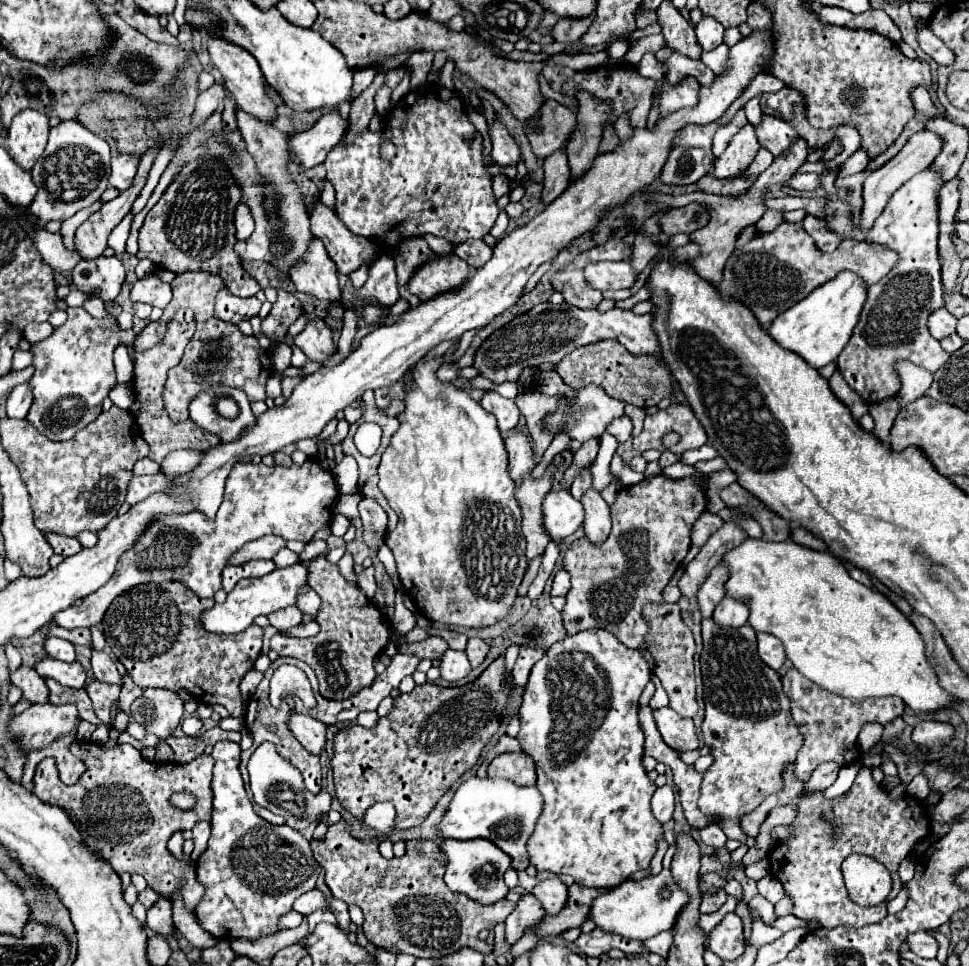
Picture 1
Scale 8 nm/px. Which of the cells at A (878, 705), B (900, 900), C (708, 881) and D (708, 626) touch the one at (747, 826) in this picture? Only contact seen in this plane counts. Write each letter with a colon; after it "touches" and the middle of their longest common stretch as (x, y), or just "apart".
A: touches (796, 774)
B: touches (892, 898)
C: apart
D: touches (765, 799)

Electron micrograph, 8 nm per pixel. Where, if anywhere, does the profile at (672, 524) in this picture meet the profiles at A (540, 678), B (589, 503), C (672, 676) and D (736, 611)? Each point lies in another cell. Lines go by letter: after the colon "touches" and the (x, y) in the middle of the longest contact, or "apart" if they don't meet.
A: touches (606, 631)
B: touches (609, 531)
C: touches (645, 621)
D: apart

